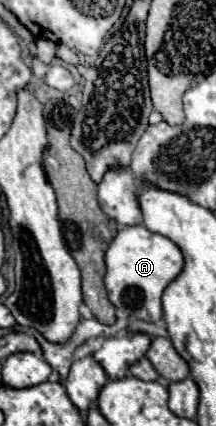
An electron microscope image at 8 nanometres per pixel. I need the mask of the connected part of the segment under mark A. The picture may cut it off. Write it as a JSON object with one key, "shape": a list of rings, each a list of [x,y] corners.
{"shape":[[[131,225],[119,229],[105,253],[105,263],[105,287],[109,291],[111,303],[137,319],[159,321],[163,317],[161,295],[165,287],[183,271],[185,261],[181,249],[171,239],[151,233],[143,225]]]}

